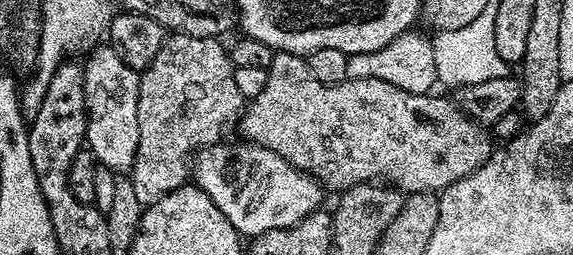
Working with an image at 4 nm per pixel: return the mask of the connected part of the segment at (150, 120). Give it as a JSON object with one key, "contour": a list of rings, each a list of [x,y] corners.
{"contour":[[[173,33],[161,52],[140,72],[139,149],[131,168],[135,193],[142,208],[186,186],[191,160],[198,151],[212,147],[238,126],[247,100],[235,86],[234,65],[220,38],[196,39]]]}

